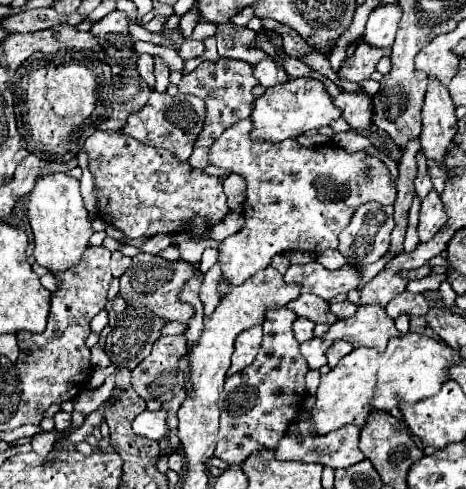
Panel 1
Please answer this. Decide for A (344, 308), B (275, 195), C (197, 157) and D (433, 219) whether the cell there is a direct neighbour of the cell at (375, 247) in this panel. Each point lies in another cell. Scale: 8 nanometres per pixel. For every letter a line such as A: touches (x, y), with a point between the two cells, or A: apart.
A: apart
B: touches (354, 212)
C: apart
D: apart

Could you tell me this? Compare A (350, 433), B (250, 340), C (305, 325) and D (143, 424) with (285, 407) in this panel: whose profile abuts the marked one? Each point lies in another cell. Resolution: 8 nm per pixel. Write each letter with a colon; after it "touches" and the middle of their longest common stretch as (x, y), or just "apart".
A: touches (281, 439)
B: touches (254, 358)
C: touches (293, 331)
D: apart

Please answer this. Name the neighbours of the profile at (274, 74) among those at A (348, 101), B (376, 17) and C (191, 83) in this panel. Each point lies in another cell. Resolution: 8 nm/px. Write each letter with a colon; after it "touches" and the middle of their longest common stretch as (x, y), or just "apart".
A: apart
B: apart
C: touches (254, 75)

